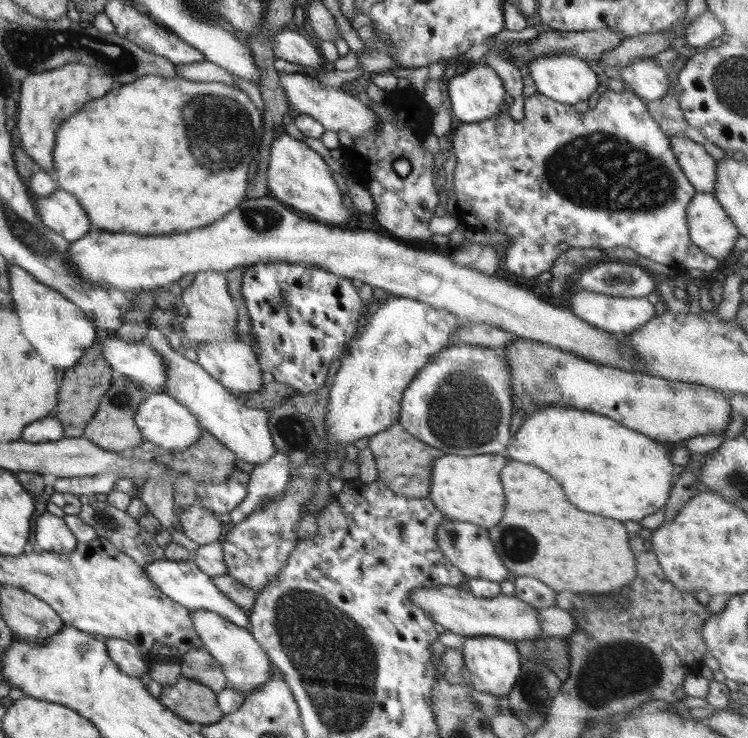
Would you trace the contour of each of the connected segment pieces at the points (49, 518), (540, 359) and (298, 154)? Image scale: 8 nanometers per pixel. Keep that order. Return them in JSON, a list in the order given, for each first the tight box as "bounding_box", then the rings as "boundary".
[{"bounding_box":[34,511,79,554],"boundary":[[[45,511],[36,521],[34,532],[34,549],[36,552],[54,552],[70,554],[76,550],[79,543],[74,533],[62,517]]]},{"bounding_box":[500,339,732,445],"boundary":[[[516,339],[500,348],[504,350],[504,358],[512,377],[510,386],[512,386],[512,398],[514,398],[513,406],[516,406],[514,412],[522,414],[525,419],[546,406],[568,406],[568,408],[573,406],[609,416],[622,426],[637,430],[654,440],[674,445],[701,434],[724,433],[732,416],[731,405],[722,393],[704,385],[665,380],[657,376],[647,376],[638,371],[627,372],[588,361],[576,354],[528,339]]]},{"bounding_box":[266,131,352,227],"boundary":[[[282,131],[271,144],[270,162],[266,171],[269,194],[293,211],[310,214],[318,223],[330,227],[348,226],[352,222],[352,212],[342,203],[342,192],[334,181],[324,158],[311,150],[305,141],[292,138]]]}]

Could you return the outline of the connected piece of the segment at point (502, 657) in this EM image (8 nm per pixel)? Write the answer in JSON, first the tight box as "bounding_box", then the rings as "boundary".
{"bounding_box":[460,637,520,696],"boundary":[[[466,637],[460,650],[463,651],[465,667],[470,672],[468,681],[475,690],[494,696],[508,696],[520,676],[520,653],[514,643],[497,637]]]}

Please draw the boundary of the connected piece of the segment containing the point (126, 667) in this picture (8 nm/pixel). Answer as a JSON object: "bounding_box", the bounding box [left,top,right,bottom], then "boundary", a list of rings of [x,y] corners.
{"bounding_box":[105,637,148,677],"boundary":[[[108,637],[105,646],[109,657],[118,664],[122,672],[132,677],[140,677],[147,672],[148,666],[142,660],[139,651],[124,640],[115,637]]]}

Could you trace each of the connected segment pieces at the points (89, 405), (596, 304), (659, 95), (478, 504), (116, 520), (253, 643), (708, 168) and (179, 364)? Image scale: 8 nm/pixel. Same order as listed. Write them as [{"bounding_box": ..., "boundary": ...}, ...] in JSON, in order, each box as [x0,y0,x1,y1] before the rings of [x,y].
[{"bounding_box":[50,328,117,438],"boundary":[[[96,328],[96,335],[94,344],[80,358],[80,363],[75,368],[70,368],[61,374],[63,378],[58,393],[58,404],[50,413],[50,416],[56,417],[62,423],[64,437],[66,438],[82,437],[90,419],[96,414],[102,397],[110,388],[111,383],[117,380],[117,375],[104,358],[102,345],[100,345],[104,338],[109,338],[114,334],[108,331],[108,329]]]},{"bounding_box":[567,289,657,334],"boundary":[[[578,289],[575,294],[570,297],[567,304],[567,306],[572,309],[572,312],[583,321],[617,334],[640,330],[646,322],[652,320],[652,318],[657,315],[654,304],[650,303],[646,297],[624,298]]]},{"bounding_box":[620,56,669,102],"boundary":[[[655,56],[638,58],[620,72],[628,90],[645,102],[664,99],[668,95],[669,80],[667,73],[656,64]]]},{"bounding_box":[429,453,508,529],"boundary":[[[500,453],[440,456],[430,466],[429,497],[447,518],[471,522],[485,529],[494,528],[502,520],[506,508],[500,473],[508,461],[508,456]]]},{"bounding_box":[77,499,164,567],"boundary":[[[92,499],[88,504],[82,504],[81,511],[77,514],[84,523],[92,525],[100,538],[106,538],[118,550],[124,551],[134,562],[144,567],[150,565],[154,560],[164,560],[164,549],[154,541],[154,534],[144,530],[136,519],[132,518],[126,510],[114,508],[108,501],[97,501]]]},{"bounding_box":[191,610,273,695],"boundary":[[[191,610],[191,616],[195,632],[204,649],[220,662],[228,686],[245,695],[258,690],[262,684],[270,680],[273,666],[270,657],[248,629],[236,626],[214,612]]]},{"bounding_box":[670,134,717,193],"boundary":[[[684,134],[670,138],[670,148],[690,184],[697,192],[713,193],[716,186],[717,161],[702,145]]]},{"bounding_box":[145,316,277,466],"boundary":[[[148,316],[148,330],[145,338],[162,355],[167,365],[163,392],[186,406],[186,409],[196,416],[198,424],[213,434],[228,450],[232,450],[241,462],[256,466],[272,458],[277,448],[268,426],[268,415],[270,415],[268,409],[246,407],[239,395],[228,390],[214,377],[210,377],[210,374],[207,374],[198,363],[186,358],[184,351],[172,350],[172,346],[168,344],[168,338],[152,324],[150,316]]]}]

